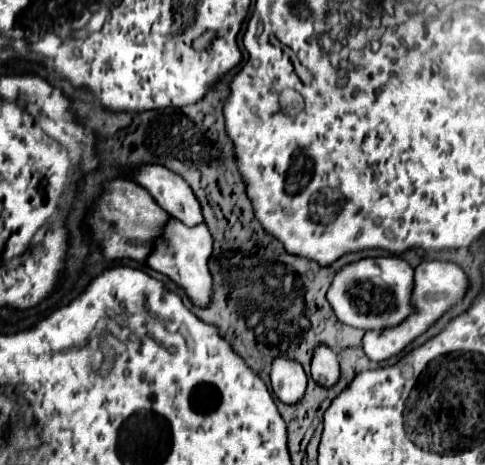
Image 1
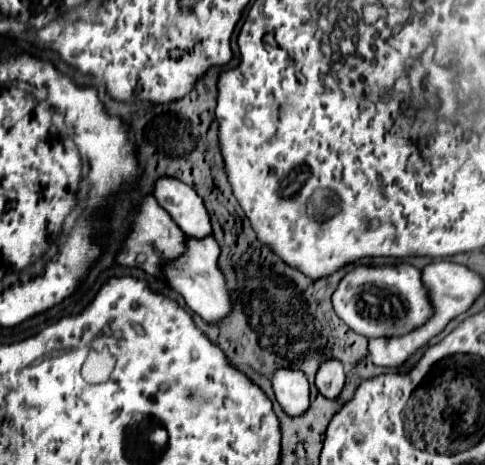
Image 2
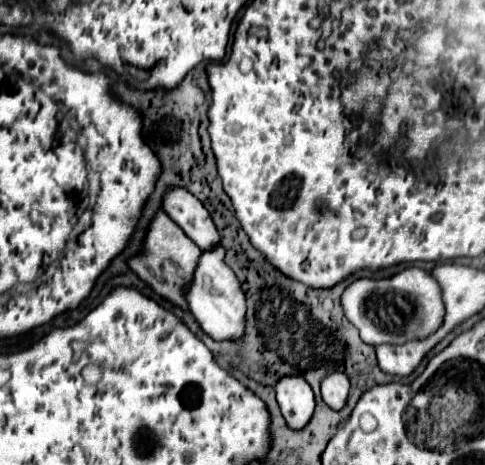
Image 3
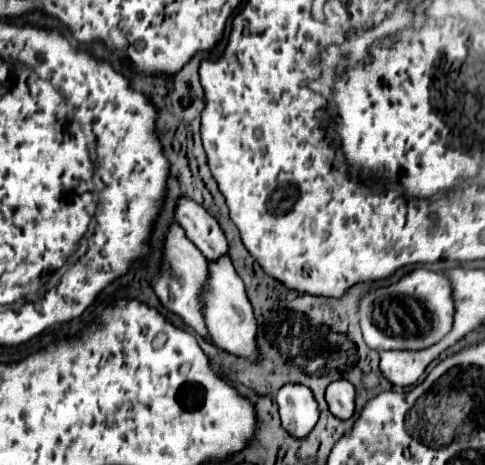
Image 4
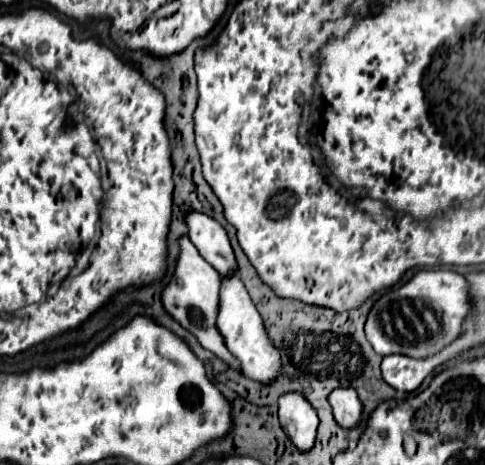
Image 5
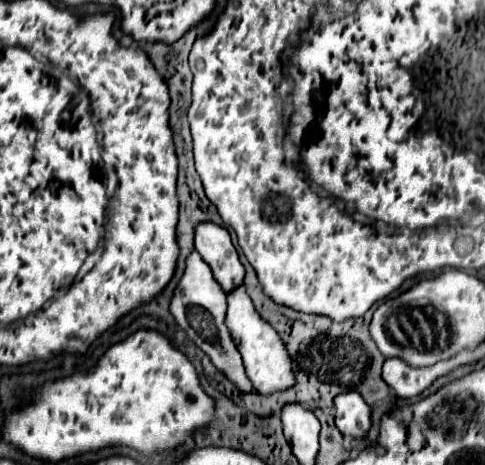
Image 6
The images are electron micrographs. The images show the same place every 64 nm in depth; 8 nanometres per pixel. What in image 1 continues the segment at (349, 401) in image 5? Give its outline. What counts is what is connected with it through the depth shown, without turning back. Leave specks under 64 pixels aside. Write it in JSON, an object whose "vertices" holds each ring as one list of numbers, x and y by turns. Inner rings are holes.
{"vertices":[[318,346,312,358,312,378,324,388,332,388,340,380,338,356,328,346]]}

